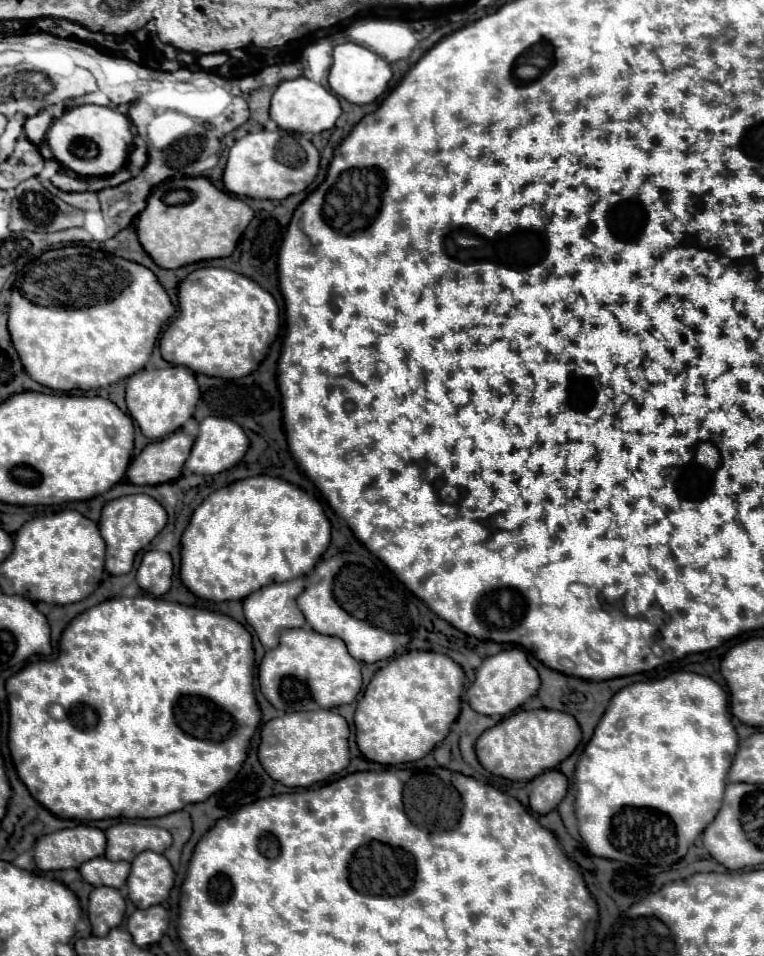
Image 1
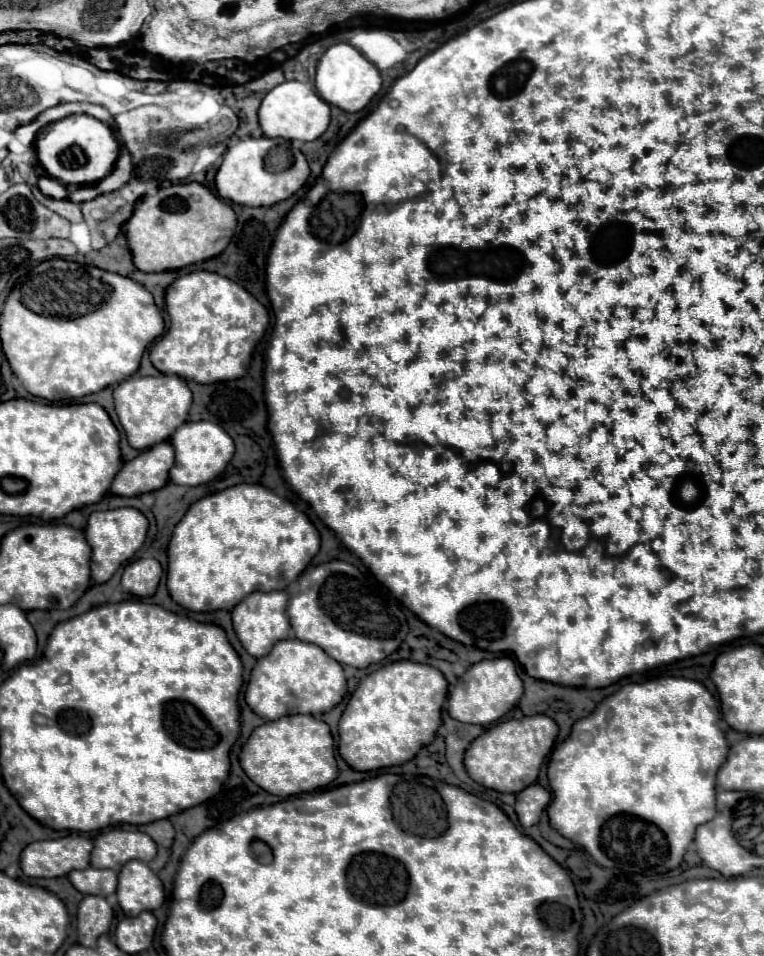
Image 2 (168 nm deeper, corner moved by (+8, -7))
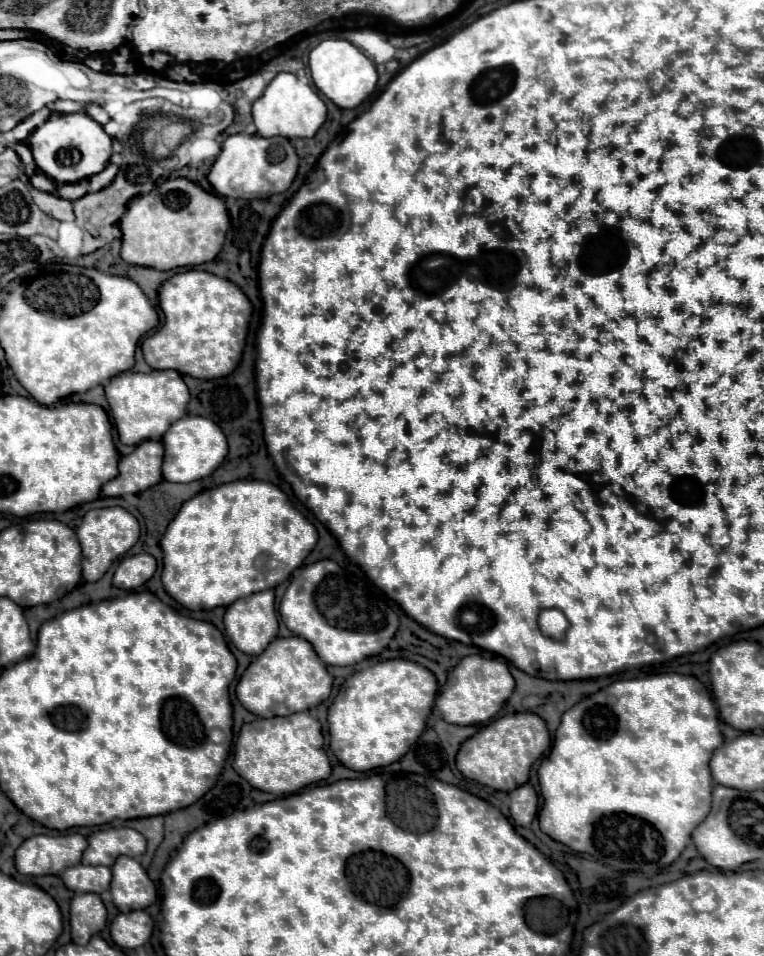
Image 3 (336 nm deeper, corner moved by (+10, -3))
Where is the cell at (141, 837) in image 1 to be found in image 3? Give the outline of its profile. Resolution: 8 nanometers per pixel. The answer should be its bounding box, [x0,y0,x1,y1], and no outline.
[82,828,146,866]

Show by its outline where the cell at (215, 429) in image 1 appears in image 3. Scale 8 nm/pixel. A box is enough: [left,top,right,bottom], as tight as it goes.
[162,414,228,482]

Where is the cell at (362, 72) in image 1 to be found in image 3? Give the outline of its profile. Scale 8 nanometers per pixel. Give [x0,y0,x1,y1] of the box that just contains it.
[308,38,378,108]

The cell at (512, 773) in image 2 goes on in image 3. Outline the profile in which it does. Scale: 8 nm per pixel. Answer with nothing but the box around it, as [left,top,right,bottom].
[456,712,550,792]

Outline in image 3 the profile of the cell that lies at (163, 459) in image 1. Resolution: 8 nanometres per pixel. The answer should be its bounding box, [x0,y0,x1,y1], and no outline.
[102,440,162,496]

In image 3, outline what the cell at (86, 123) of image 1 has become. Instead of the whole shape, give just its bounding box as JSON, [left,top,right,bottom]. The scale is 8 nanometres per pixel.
[28,112,112,184]

